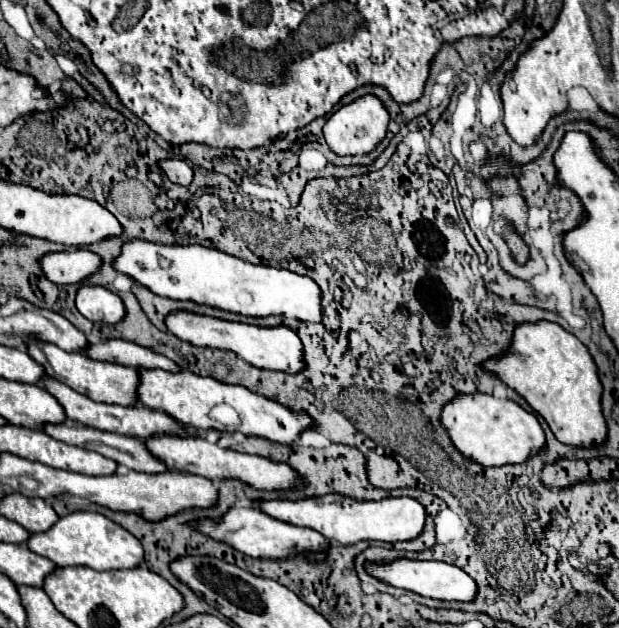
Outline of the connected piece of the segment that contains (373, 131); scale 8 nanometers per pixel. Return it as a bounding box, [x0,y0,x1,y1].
[323,95,389,155]

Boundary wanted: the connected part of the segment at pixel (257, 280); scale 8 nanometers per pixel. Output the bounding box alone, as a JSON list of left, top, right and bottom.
[115,239,323,323]

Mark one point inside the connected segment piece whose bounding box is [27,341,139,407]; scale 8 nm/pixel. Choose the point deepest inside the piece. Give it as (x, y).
(105, 382)

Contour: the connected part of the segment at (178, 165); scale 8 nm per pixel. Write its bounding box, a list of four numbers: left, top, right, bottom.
[159,159,193,185]

